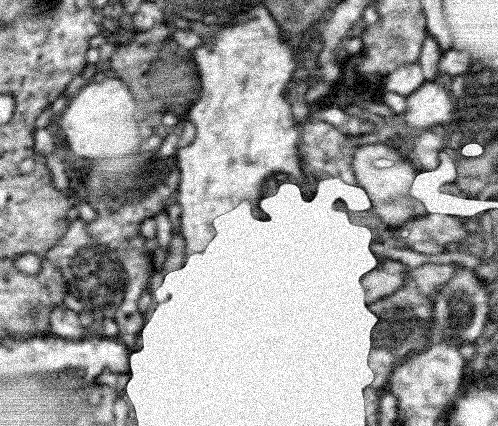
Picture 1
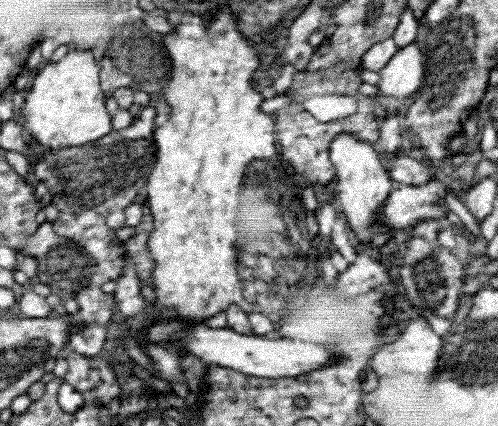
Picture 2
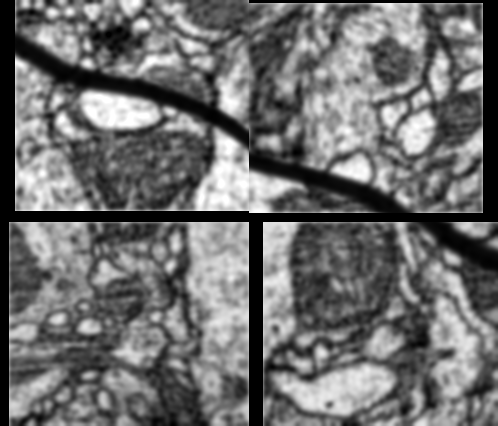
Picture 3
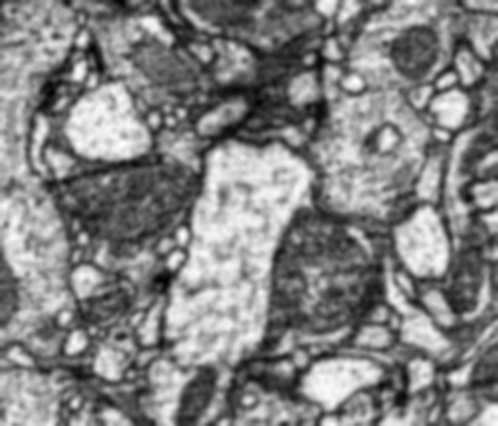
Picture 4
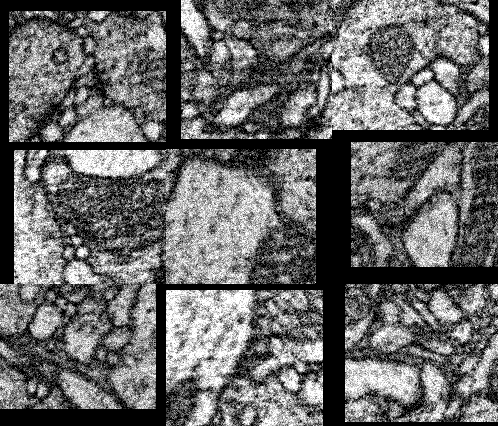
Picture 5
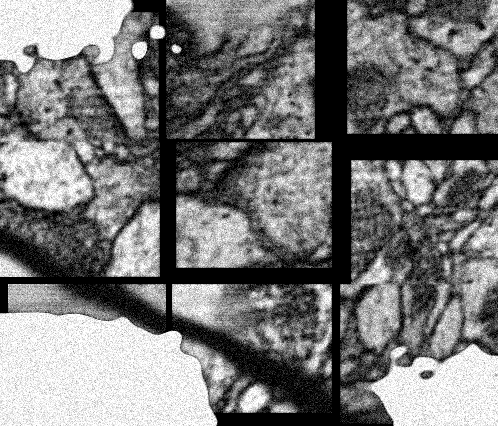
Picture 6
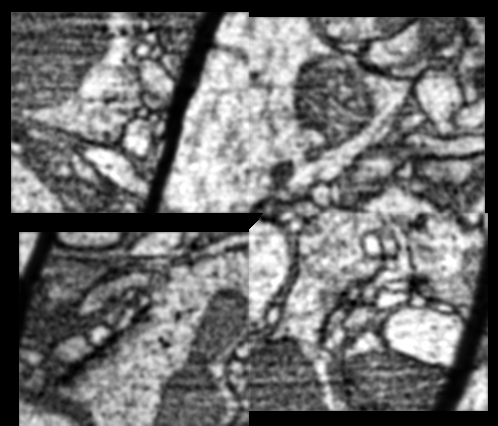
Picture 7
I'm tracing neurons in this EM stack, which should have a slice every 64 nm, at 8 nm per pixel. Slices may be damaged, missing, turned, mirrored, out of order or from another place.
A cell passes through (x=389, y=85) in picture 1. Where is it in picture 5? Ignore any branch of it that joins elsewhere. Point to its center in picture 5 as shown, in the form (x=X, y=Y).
(x=408, y=99)

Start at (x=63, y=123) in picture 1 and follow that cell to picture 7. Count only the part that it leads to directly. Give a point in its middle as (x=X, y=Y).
(x=434, y=337)

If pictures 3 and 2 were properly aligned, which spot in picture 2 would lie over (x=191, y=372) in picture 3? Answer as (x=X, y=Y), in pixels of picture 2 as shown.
(x=133, y=345)

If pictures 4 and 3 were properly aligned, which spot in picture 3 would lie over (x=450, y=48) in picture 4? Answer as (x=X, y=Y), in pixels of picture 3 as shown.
(x=428, y=72)

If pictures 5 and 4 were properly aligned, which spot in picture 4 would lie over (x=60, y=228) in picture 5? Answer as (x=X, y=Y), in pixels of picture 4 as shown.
(x=64, y=230)

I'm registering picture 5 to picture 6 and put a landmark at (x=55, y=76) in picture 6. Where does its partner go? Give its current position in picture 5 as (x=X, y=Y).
(x=130, y=33)

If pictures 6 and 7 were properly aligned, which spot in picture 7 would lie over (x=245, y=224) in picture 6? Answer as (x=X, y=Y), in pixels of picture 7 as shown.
(x=88, y=425)

